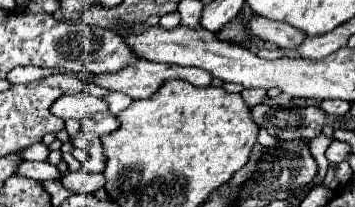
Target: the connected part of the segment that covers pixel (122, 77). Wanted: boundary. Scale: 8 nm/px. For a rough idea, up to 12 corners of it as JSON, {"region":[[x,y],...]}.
{"region":[[135,61],[95,75],[107,91],[149,99],[167,79],[209,87],[205,69]]}

